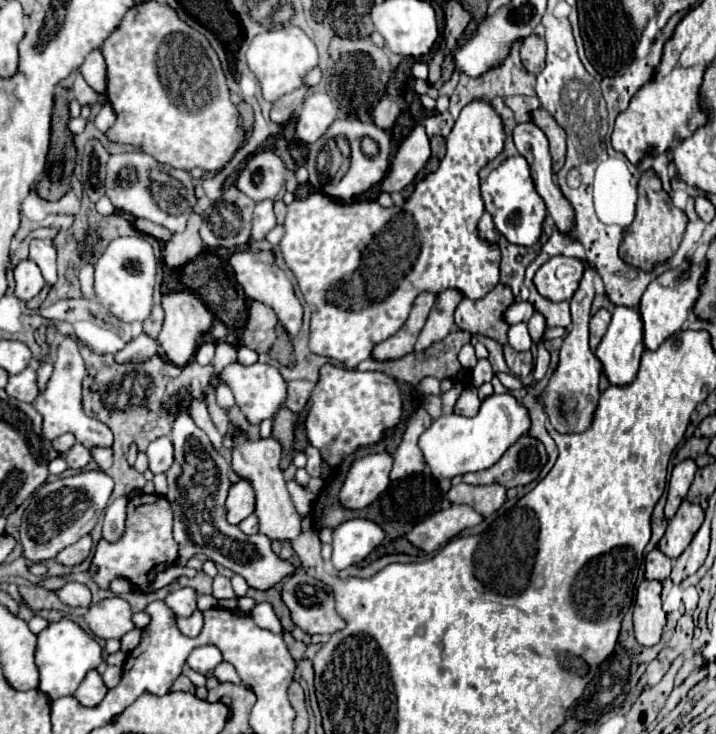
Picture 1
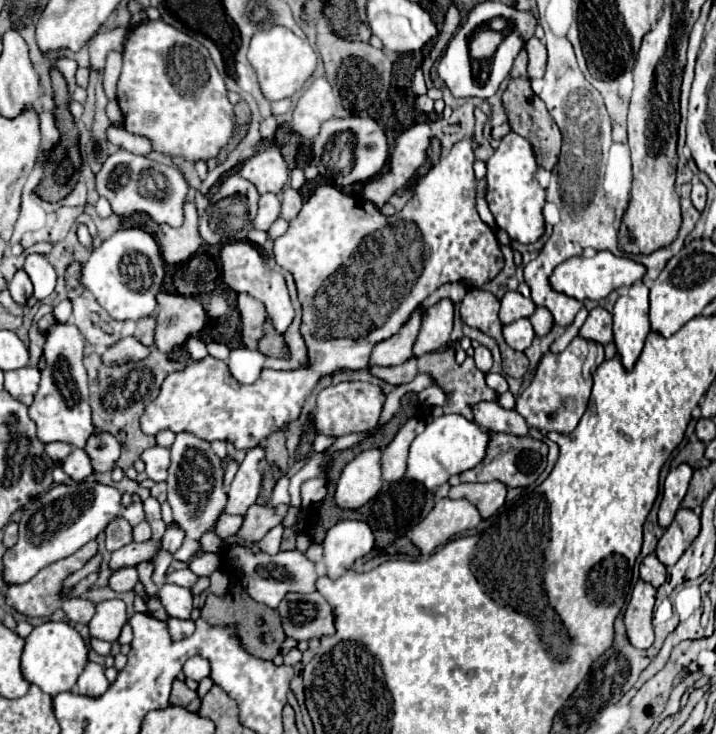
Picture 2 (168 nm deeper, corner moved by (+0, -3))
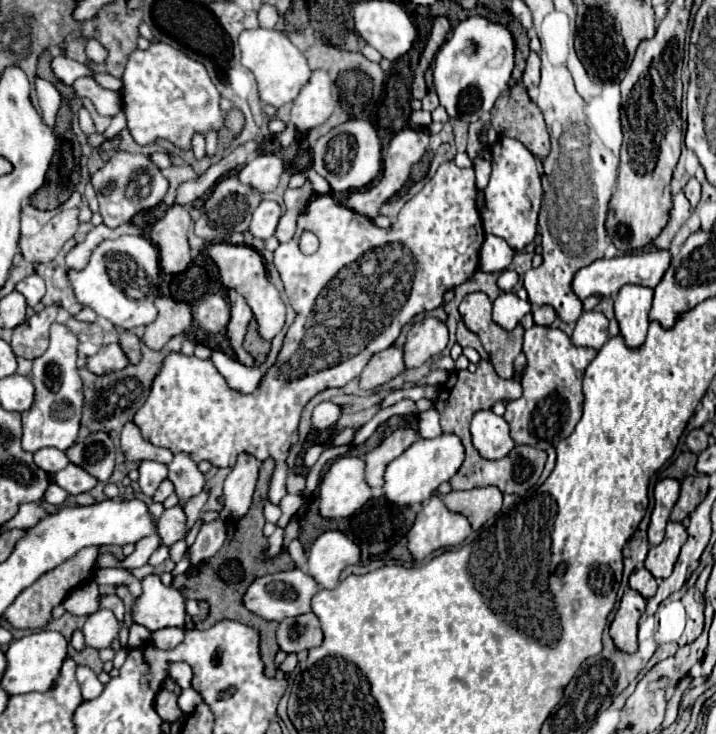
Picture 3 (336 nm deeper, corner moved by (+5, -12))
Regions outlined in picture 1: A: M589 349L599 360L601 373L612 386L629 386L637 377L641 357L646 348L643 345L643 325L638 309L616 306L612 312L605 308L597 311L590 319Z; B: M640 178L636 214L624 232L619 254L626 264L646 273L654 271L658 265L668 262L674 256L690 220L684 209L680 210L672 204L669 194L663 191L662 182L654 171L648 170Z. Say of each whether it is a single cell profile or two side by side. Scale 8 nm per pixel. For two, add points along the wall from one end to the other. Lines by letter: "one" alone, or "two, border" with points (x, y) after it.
A: two, border (612, 312), (606, 330), (594, 351)
B: one

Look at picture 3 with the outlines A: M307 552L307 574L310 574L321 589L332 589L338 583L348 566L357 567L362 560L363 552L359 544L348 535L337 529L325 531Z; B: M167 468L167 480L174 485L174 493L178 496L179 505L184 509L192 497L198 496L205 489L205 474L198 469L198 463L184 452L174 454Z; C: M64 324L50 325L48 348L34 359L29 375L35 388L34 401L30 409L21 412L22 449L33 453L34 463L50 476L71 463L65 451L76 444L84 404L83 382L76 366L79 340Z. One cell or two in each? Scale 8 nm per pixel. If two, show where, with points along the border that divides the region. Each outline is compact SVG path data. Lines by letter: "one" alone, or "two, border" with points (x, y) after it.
A: one
B: one
C: two, border (64, 451), (56, 447), (42, 447), (33, 453)

